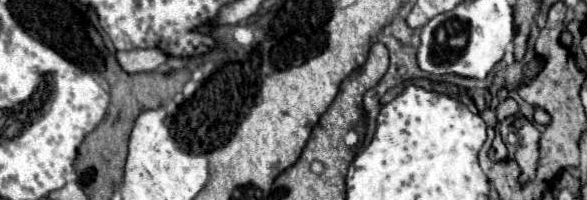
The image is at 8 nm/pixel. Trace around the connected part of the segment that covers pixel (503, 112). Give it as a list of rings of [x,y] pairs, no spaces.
[[[505,99],[505,101],[496,108],[496,115],[498,120],[515,117],[515,115],[519,115],[519,105],[517,105],[513,99]]]

